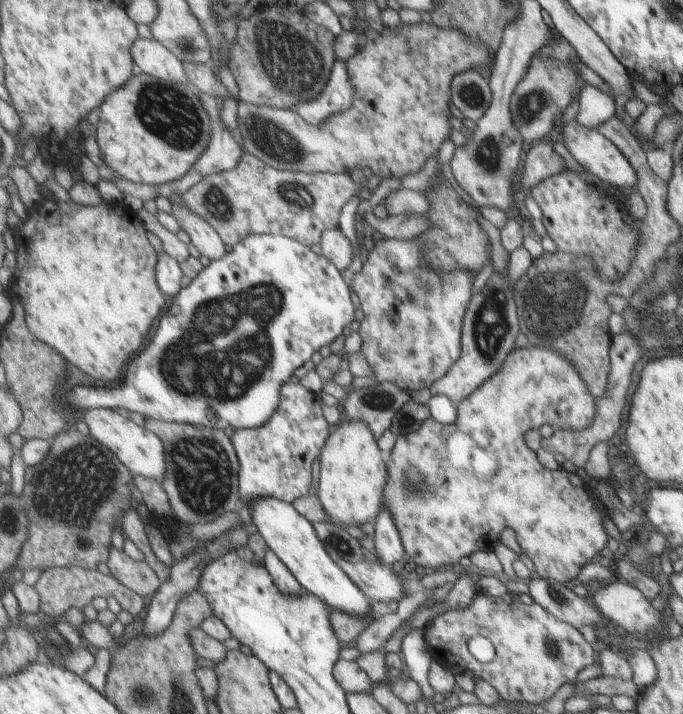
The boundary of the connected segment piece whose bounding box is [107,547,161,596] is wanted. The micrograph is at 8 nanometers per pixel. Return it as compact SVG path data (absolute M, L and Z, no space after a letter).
M110 548L110 559L107 562L110 574L121 582L123 589L131 589L141 596L155 596L161 582L153 568L145 561L129 558L124 551Z

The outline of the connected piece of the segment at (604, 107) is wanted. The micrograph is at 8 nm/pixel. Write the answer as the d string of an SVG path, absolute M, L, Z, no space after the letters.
M584 83L578 92L576 123L593 129L605 122L615 111L612 96L590 84Z

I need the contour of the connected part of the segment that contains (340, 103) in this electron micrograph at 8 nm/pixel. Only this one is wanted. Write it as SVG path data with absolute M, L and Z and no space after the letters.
M335 61L327 84L314 99L293 104L292 108L304 121L318 125L323 119L345 110L352 101L354 88L346 73L346 61Z

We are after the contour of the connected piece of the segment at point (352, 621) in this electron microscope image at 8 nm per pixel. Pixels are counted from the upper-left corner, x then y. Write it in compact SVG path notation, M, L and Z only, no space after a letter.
M371 602L373 615L350 615L346 612L331 609L330 623L333 625L335 636L344 645L349 646L349 642L353 643L363 628L378 619L381 612L386 611L386 605L383 602Z

